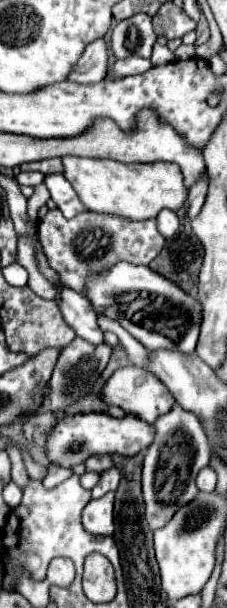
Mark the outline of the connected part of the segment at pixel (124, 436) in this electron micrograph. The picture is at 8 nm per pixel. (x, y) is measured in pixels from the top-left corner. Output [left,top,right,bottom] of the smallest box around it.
[47,413,155,469]

